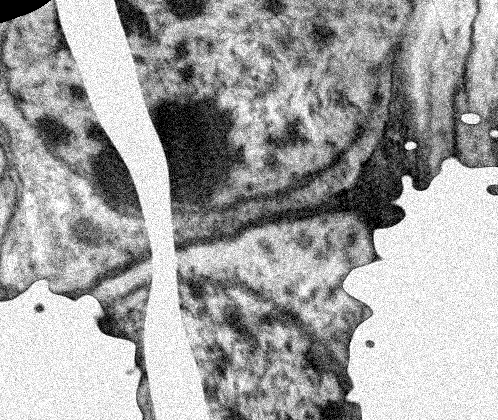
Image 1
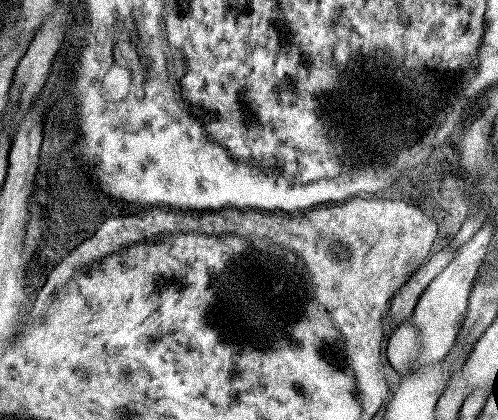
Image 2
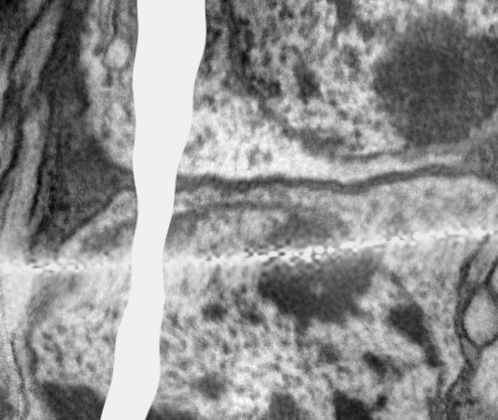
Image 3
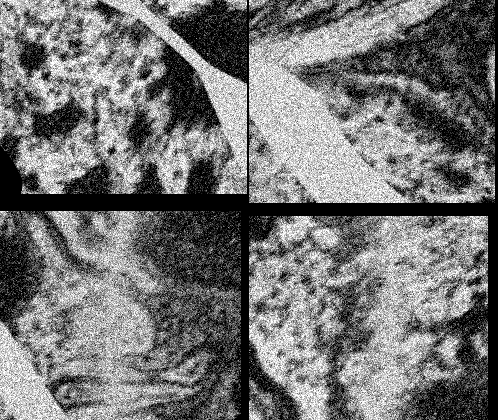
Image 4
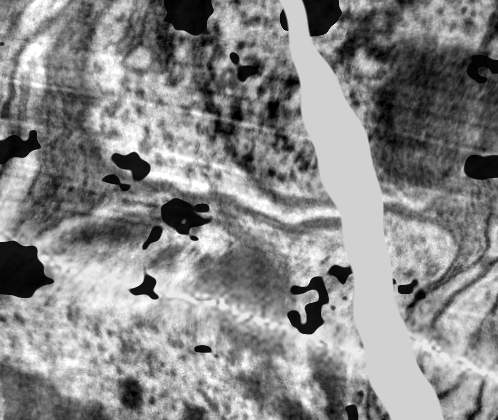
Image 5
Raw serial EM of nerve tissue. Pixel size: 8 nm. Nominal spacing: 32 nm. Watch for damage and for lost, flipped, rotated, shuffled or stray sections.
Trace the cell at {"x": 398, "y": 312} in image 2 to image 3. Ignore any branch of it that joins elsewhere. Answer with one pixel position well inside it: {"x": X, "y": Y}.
{"x": 479, "y": 271}

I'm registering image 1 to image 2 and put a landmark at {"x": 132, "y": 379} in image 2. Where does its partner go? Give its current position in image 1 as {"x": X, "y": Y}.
{"x": 275, "y": 40}

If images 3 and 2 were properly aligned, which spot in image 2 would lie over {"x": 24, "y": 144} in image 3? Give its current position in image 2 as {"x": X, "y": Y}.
{"x": 13, "y": 173}

